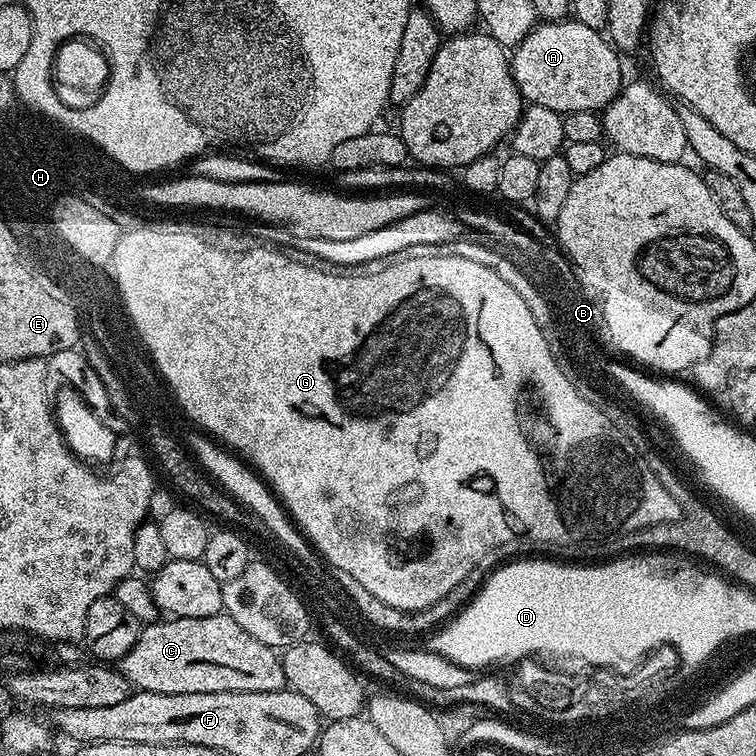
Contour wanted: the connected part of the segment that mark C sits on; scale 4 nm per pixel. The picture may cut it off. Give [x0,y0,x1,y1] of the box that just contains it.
[118,612,285,693]

